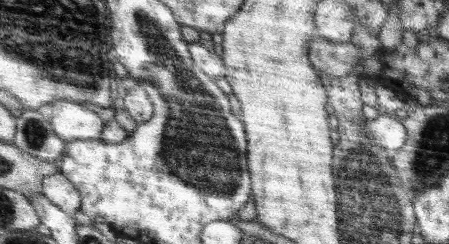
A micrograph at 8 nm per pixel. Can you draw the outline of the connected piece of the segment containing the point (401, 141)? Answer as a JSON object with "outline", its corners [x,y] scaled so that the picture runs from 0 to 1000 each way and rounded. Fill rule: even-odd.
{"outline":[[[851,455],[837,488],[815,492],[808,529],[842,602],[869,627],[869,643],[902,590],[902,512],[880,467]]]}

